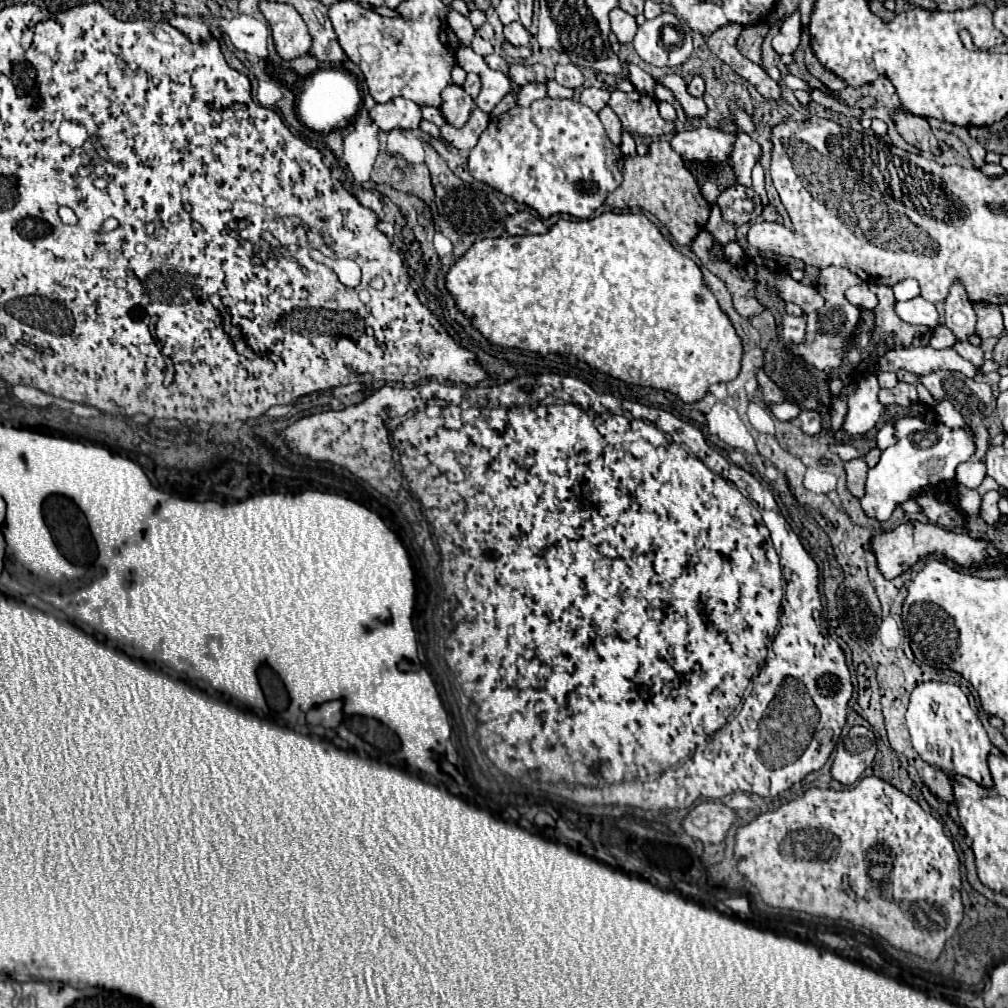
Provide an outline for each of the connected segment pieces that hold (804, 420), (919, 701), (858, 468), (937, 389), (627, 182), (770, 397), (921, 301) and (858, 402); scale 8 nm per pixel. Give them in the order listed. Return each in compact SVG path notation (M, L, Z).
M803 410L799 420L801 420L801 430L805 434L813 436L813 434L819 434L823 428L823 420L821 420L819 412L815 412L815 410Z
M923 682L911 692L911 702L907 710L907 728L911 732L913 748L917 754L929 762L939 766L949 778L955 774L967 776L977 784L989 788L993 784L987 756L991 752L991 742L987 732L971 710L965 692L951 682Z
M855 458L851 462L845 462L847 472L847 488L855 498L865 496L865 476L867 476L867 464L863 458Z
M935 370L935 372L923 374L923 376L919 376L919 384L923 384L937 402L939 400L949 400L963 414L965 422L971 428L977 428L977 452L973 454L973 460L981 462L987 448L989 448L989 434L987 434L985 424L983 424L983 418L989 416L991 410L993 410L993 392L991 392L989 384L975 382L975 380L967 378L967 376L963 376L961 372L949 372L949 370Z
M655 140L649 144L649 152L645 156L625 156L625 170L621 186L611 192L605 200L611 208L643 208L657 216L661 224L673 234L679 246L691 246L699 230L705 228L709 220L711 206L703 198L693 174L685 168L683 158L669 146L667 140Z
M763 370L757 372L757 380L759 380L759 388L763 390L763 398L765 398L767 404L781 404L781 402L785 402L783 390Z
M921 296L907 302L897 302L895 312L903 322L909 322L909 324L921 324L929 328L937 328L941 324L937 308Z
M869 374L859 382L859 388L853 396L847 398L847 418L843 424L843 430L847 434L867 434L871 428L875 428L877 420L885 412L885 406L877 398L879 384L875 382L875 376Z

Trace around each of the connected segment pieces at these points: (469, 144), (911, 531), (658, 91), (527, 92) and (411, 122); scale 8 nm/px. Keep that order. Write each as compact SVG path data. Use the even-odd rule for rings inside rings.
M475 108L473 116L467 120L467 124L463 128L455 128L451 124L443 124L441 126L441 138L447 140L457 150L471 150L471 148L477 146L479 136L487 128L489 120L491 120L489 114L485 114L479 108Z
M917 520L905 522L905 524L897 526L895 530L889 530L889 532L875 534L871 538L871 550L877 558L877 568L885 578L897 578L899 574L909 570L919 558L933 554L933 552L939 552L939 554L951 558L953 562L957 562L961 566L977 566L977 564L995 562L995 560L1001 558L997 548L993 548L985 540L973 540L967 534L957 534L957 532L939 528L935 524L923 524L923 522L917 522Z
M655 82L655 98L661 102L661 100L665 100L665 102L669 102L669 104L673 104L675 106L675 110L683 116L683 108L681 108L681 104L679 104L679 100L675 98L675 94L667 88L667 86L663 86L661 82Z
M533 82L533 84L527 84L527 86L523 86L523 88L519 90L519 96L517 96L519 100L517 100L517 104L529 106L531 102L541 100L541 98L545 98L545 96L547 96L547 86Z
M393 98L385 104L375 104L369 110L371 120L385 132L393 130L393 128L419 128L421 124L421 108L407 98Z

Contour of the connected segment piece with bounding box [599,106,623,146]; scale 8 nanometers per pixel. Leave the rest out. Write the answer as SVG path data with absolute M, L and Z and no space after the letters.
M605 106L603 110L599 110L599 118L607 130L607 136L613 140L613 144L621 144L621 132L623 132L623 126L621 126L621 120L619 116L609 108Z

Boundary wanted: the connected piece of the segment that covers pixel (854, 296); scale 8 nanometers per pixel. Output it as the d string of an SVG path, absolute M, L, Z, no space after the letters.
M867 284L853 286L853 288L851 288L851 294L849 294L849 300L851 300L857 308L863 308L863 310L873 310L873 308L877 306L877 296L873 294L873 290L871 290Z

